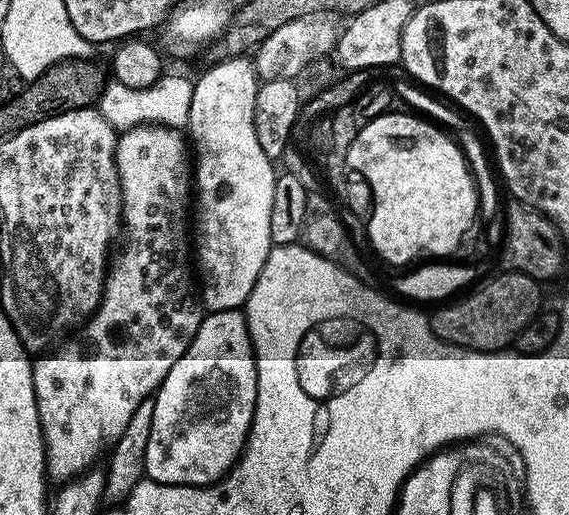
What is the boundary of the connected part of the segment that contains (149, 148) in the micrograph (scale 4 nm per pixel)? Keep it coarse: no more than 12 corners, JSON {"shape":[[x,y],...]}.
{"shape":[[118,136],[126,244],[32,363],[58,485],[109,452],[204,318],[192,151]]}

